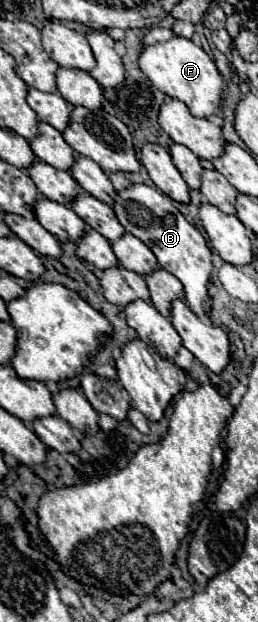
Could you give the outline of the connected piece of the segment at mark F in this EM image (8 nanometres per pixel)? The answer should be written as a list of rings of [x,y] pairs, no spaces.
[[[175,37],[171,41],[145,47],[139,57],[139,67],[159,91],[183,101],[195,117],[209,119],[217,113],[223,95],[223,75],[219,73],[213,59],[191,39]]]

